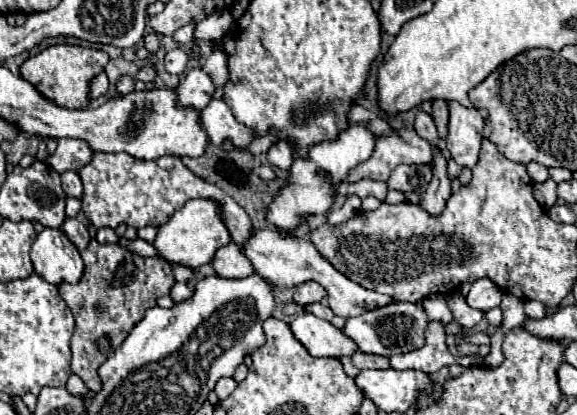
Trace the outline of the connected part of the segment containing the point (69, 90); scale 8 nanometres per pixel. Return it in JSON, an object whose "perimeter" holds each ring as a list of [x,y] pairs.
{"perimeter":[[[53,45],[37,53],[35,57],[29,57],[21,65],[21,77],[29,83],[35,83],[47,99],[55,99],[61,107],[71,109],[85,109],[89,105],[89,83],[93,77],[97,77],[105,65],[109,63],[109,55],[99,49],[79,47],[79,45]]]}

